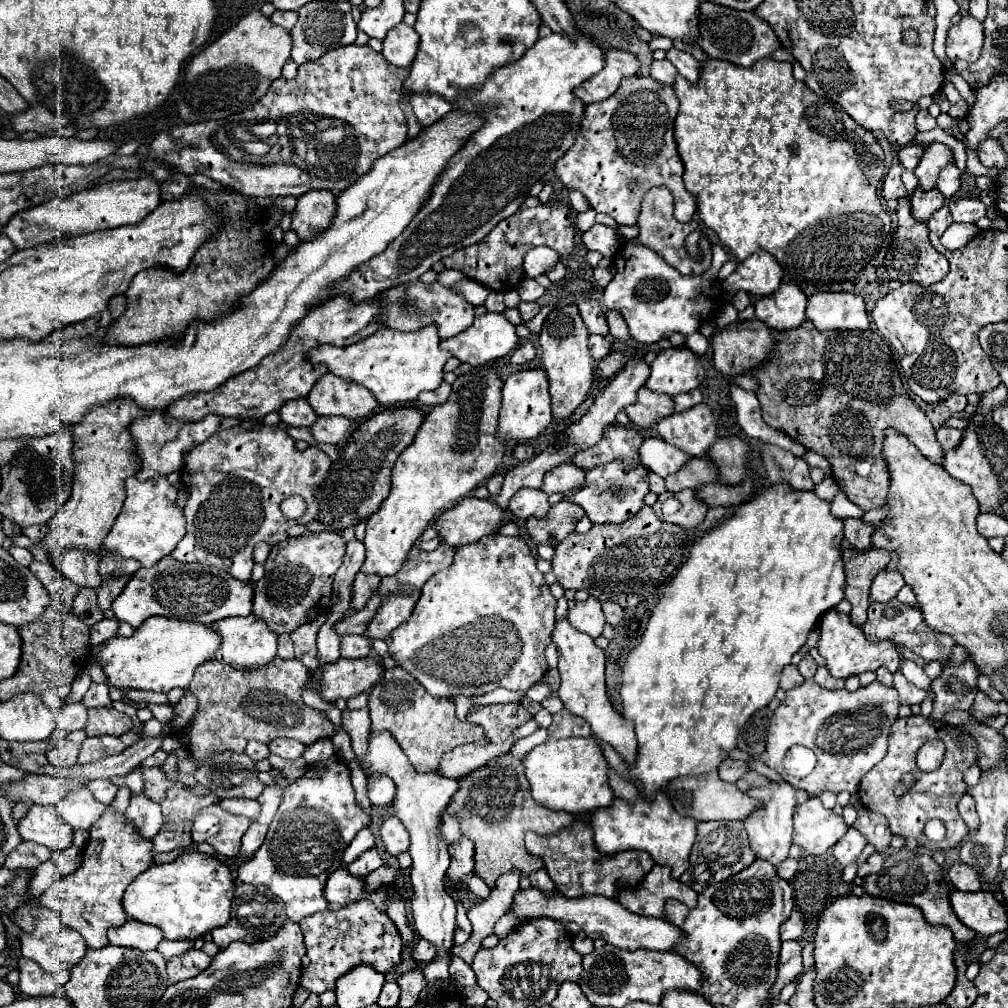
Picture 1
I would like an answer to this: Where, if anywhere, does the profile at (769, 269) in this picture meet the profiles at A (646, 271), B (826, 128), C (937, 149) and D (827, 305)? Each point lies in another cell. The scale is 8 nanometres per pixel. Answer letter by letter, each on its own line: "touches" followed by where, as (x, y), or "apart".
A: touches (722, 293)
B: touches (769, 253)
C: apart
D: apart

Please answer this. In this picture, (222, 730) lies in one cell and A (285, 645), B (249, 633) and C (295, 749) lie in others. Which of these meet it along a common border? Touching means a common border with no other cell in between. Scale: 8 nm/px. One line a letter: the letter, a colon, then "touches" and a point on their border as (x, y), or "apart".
A: touches (284, 657)
B: touches (241, 668)
C: touches (287, 738)

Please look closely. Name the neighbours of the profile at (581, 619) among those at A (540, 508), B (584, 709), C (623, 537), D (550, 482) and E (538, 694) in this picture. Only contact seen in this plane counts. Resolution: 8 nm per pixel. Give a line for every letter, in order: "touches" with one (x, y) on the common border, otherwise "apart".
A: apart
B: touches (578, 630)
C: touches (596, 598)
D: apart
E: apart

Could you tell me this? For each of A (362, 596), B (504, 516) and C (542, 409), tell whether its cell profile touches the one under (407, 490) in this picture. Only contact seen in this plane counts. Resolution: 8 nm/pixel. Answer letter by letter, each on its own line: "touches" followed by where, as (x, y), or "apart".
A: touches (371, 573)
B: touches (451, 507)
C: touches (498, 416)

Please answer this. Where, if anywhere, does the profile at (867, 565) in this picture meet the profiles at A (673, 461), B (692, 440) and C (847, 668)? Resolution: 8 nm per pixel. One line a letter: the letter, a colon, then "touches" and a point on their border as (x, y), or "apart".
A: apart
B: apart
C: touches (853, 623)

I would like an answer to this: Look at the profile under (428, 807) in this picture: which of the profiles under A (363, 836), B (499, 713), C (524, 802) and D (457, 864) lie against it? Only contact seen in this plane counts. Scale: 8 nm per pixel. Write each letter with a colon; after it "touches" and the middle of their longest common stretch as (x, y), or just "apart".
A: apart
B: touches (445, 776)
C: touches (452, 794)
D: touches (449, 863)

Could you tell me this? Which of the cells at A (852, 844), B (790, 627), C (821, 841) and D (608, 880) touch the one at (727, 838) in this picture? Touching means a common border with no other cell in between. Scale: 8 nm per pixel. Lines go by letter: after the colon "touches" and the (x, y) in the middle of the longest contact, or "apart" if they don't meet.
A: apart
B: touches (690, 852)
C: apart
D: apart

